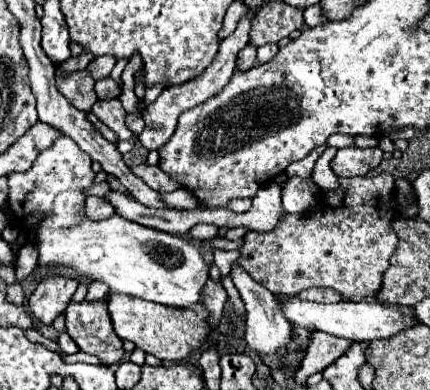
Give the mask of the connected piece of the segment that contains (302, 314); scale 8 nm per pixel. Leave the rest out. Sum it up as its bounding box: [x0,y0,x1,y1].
[277,296,413,342]

